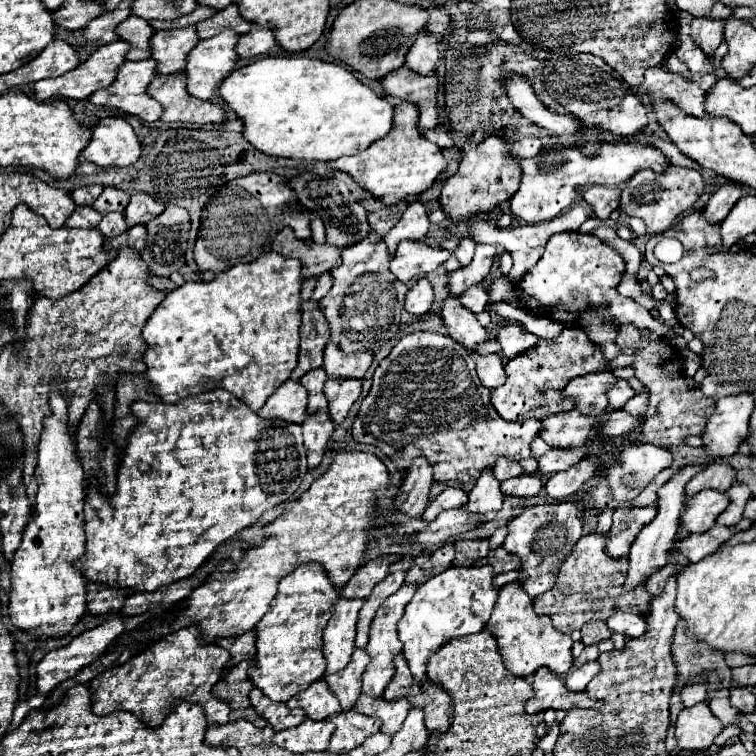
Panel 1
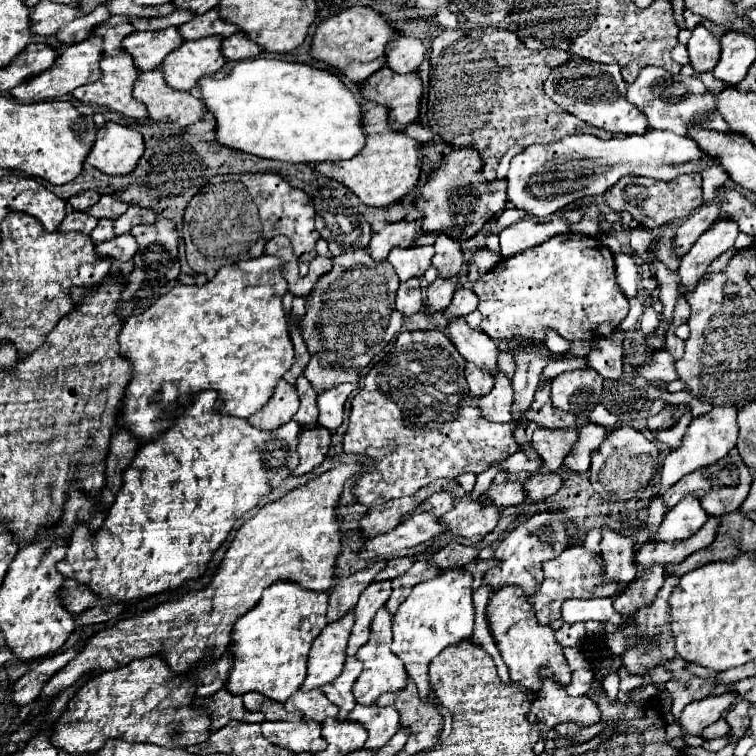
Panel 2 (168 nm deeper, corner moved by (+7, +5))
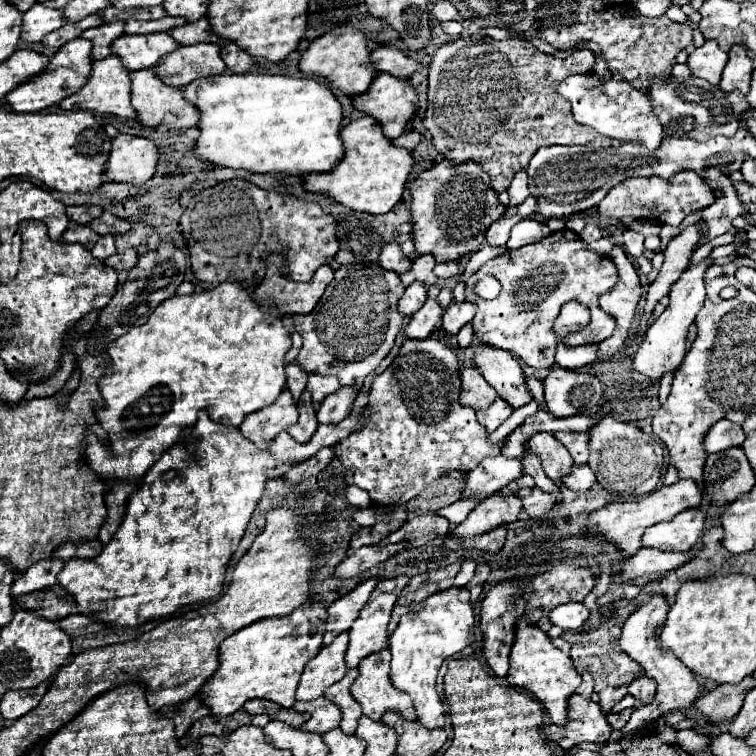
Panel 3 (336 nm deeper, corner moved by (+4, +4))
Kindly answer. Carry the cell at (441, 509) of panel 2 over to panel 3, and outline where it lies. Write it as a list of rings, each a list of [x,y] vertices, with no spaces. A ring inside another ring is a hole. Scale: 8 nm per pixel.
[[[427,511],[427,513],[415,515],[409,521],[405,521],[401,525],[401,529],[393,531],[381,543],[409,541],[409,547],[421,547],[421,545],[433,541],[435,537],[441,537],[441,535],[449,533],[449,527],[451,527],[451,523],[445,517],[441,517],[441,515],[433,513],[433,511]]]

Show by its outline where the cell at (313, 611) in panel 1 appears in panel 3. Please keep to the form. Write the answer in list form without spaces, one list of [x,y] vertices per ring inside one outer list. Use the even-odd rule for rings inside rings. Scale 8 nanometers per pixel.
[[[305,603],[283,617],[269,617],[233,633],[219,647],[219,669],[203,685],[209,693],[209,707],[215,717],[235,713],[249,699],[269,699],[283,707],[295,703],[297,683],[303,667],[323,647],[327,607],[323,603]]]

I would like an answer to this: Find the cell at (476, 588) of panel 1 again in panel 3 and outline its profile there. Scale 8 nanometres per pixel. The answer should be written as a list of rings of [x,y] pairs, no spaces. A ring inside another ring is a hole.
[[[451,587],[445,591],[437,591],[425,601],[417,603],[411,613],[401,617],[397,629],[389,637],[389,649],[393,655],[391,681],[395,687],[411,695],[417,719],[429,729],[445,727],[445,707],[435,691],[439,667],[443,665],[445,659],[471,645],[475,641],[473,633],[475,633],[475,613],[469,601],[469,589]]]

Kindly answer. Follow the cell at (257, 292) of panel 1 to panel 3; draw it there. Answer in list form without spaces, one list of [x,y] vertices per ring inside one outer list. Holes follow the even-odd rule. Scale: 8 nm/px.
[[[225,281],[221,285],[217,285],[215,289],[211,291],[203,291],[203,293],[191,293],[191,295],[175,295],[171,299],[165,299],[161,305],[157,305],[157,309],[151,313],[149,321],[145,325],[139,325],[139,327],[133,327],[129,333],[121,335],[119,339],[111,341],[107,351],[109,351],[109,357],[111,357],[111,367],[107,369],[105,377],[99,381],[99,389],[101,389],[101,395],[105,399],[105,409],[97,409],[99,413],[99,423],[103,425],[105,433],[109,433],[109,447],[101,445],[101,441],[97,441],[95,435],[91,437],[85,437],[85,461],[91,465],[91,469],[95,469],[95,473],[101,475],[101,479],[105,479],[107,483],[111,483],[113,479],[123,479],[123,481],[135,481],[135,479],[141,479],[147,469],[159,461],[161,453],[179,443],[181,439],[187,439],[189,435],[189,427],[195,425],[197,421],[197,411],[199,409],[209,409],[209,417],[215,421],[215,423],[223,423],[223,425],[231,425],[231,427],[239,427],[241,421],[249,415],[249,413],[255,413],[267,405],[271,405],[279,393],[283,391],[285,387],[285,353],[291,349],[291,335],[287,333],[287,329],[283,327],[281,323],[281,317],[277,315],[279,311],[273,307],[269,311],[265,311],[261,307],[261,303],[257,303],[255,299],[251,299],[251,291],[253,289],[245,289],[239,281]]]

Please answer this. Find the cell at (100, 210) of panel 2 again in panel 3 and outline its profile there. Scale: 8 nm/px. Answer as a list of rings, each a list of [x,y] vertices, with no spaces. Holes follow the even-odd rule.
[[[103,211],[103,215],[97,217],[97,219],[93,219],[93,221],[89,223],[89,227],[91,227],[93,231],[97,231],[99,235],[105,235],[105,233],[117,235],[117,233],[129,231],[129,229],[131,229],[131,223],[129,223],[127,219],[121,219],[121,217],[111,215],[109,211]]]

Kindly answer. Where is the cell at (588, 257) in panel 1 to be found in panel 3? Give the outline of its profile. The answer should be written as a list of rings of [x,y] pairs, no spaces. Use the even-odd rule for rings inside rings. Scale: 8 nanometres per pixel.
[[[553,233],[551,237],[539,241],[539,243],[531,243],[531,245],[525,245],[517,251],[507,251],[491,261],[487,261],[469,281],[467,281],[467,289],[465,289],[465,299],[477,303],[477,313],[475,313],[475,319],[473,319],[473,327],[475,327],[475,335],[481,339],[481,343],[487,343],[487,345],[493,345],[493,347],[499,347],[499,349],[505,349],[509,353],[513,353],[515,357],[521,357],[527,365],[531,367],[537,367],[537,369],[545,369],[545,367],[553,367],[555,365],[555,345],[559,343],[559,335],[553,331],[553,321],[557,319],[559,315],[559,309],[563,303],[575,299],[579,303],[583,303],[589,311],[591,311],[591,323],[587,327],[583,327],[579,333],[569,333],[565,337],[565,345],[585,345],[585,343],[601,343],[603,339],[611,337],[611,333],[615,331],[617,323],[615,319],[603,311],[599,307],[599,297],[605,293],[605,291],[611,291],[619,281],[619,273],[617,273],[617,267],[615,263],[609,259],[609,257],[603,257],[599,255],[597,251],[591,251],[587,247],[587,243],[579,237],[563,237],[561,233]],[[485,275],[493,275],[499,283],[501,283],[501,293],[497,299],[493,301],[485,301],[481,299],[479,295],[475,295],[473,287],[475,283],[485,277]]]

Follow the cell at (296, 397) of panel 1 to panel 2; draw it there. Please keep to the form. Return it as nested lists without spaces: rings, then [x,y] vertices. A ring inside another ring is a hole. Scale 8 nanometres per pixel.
[[[280,380],[268,404],[260,412],[250,416],[248,422],[258,430],[274,430],[292,420],[294,414],[298,412],[298,406],[300,402],[296,388],[286,380]]]

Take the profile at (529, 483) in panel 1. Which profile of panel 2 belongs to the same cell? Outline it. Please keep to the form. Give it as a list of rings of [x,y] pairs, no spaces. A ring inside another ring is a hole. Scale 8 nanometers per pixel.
[[[506,482],[506,484],[492,484],[490,490],[482,498],[484,502],[496,508],[508,508],[508,506],[522,504],[526,494],[522,488],[522,482]]]

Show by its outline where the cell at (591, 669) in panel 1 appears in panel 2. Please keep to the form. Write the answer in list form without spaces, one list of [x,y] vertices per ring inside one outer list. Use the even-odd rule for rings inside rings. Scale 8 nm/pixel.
[[[582,668],[572,672],[572,682],[564,688],[570,696],[586,696],[594,680],[594,672],[590,668]]]

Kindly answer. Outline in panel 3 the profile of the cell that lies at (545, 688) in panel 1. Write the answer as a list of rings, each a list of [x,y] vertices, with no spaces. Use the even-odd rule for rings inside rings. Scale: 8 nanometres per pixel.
[[[577,693],[569,697],[567,721],[563,725],[543,725],[541,729],[547,739],[555,741],[563,749],[571,749],[583,741],[607,743],[611,735],[603,709]]]

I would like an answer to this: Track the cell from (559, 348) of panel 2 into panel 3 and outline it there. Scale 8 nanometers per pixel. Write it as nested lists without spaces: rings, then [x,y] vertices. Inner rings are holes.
[[[563,343],[557,345],[555,361],[559,367],[565,369],[579,369],[583,365],[591,365],[597,359],[597,345],[581,345],[581,347],[567,347]]]

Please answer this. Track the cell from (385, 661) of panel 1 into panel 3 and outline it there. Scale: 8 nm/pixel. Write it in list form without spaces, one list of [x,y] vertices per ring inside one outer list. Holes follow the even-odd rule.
[[[383,647],[377,653],[371,653],[359,663],[359,677],[351,685],[351,695],[361,705],[363,715],[373,721],[381,719],[387,709],[401,711],[405,719],[415,719],[415,709],[411,697],[397,689],[389,679],[391,653],[389,647]]]

